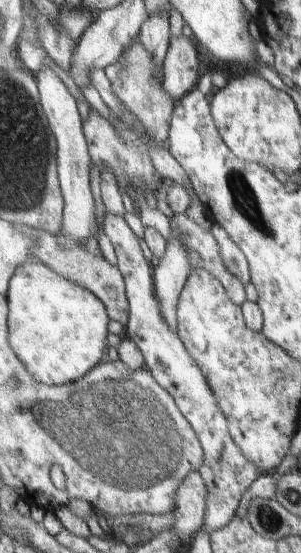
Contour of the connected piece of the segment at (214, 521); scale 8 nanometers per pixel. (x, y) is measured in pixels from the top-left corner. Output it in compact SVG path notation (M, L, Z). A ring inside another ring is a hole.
M106 213L101 225L115 249L117 265L126 281L130 318L124 329L124 336L137 343L146 361L144 366L177 398L177 405L181 406L182 413L188 418L193 429L197 430L204 446L204 464L200 472L209 490L204 530L208 533L215 532L217 528L229 524L237 515L243 495L256 483L261 473L233 439L228 419L204 371L188 352L180 334L173 330L161 315L154 284L155 271L152 269L152 261L143 253L141 241L119 214Z

